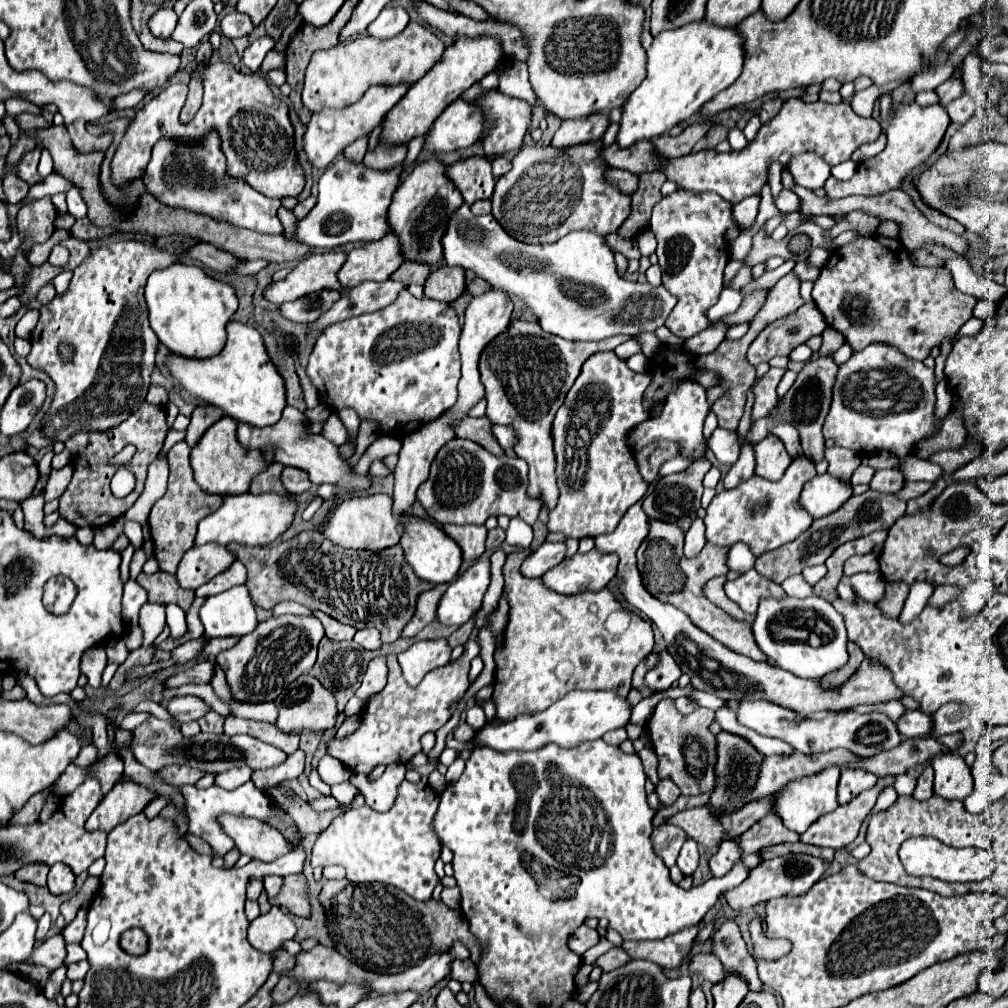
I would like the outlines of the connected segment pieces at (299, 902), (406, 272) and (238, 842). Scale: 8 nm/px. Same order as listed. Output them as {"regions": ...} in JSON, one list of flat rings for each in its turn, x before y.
{"regions":[[[293,874,283,878,283,886,277,896,269,898,271,904,285,906,295,916,311,916,309,904,309,888,303,874]],[[405,260,403,266,395,272,395,280,403,282,403,284,425,284,427,276,444,266,445,261,442,260,437,266,429,266,429,264,419,264,419,262,411,262,411,260]],[[221,814,221,816,217,816,217,822,219,822,221,830,229,838,233,838,233,842,241,850,241,854,247,854,251,858,271,862,291,850,289,842,277,828,273,828,257,818]]]}

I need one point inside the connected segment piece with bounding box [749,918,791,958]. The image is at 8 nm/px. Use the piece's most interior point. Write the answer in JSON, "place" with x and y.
{"place":[767,948]}

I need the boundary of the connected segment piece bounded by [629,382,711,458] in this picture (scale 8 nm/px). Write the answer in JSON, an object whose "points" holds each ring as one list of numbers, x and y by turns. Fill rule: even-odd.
{"points":[[679,382,677,388,667,396,667,406,663,408,663,414,659,418,649,418,647,422,639,424,635,432,629,436,629,444,633,450,643,448,645,444,653,440,671,440,679,444,681,454,699,458,705,454,705,444,703,444,703,420,707,418,711,406,707,404,707,394,705,390,695,384,695,382]]}

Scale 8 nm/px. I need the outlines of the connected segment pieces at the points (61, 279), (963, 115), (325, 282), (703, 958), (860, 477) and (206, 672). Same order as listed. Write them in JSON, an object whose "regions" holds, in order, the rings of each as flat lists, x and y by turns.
{"regions":[[[62,271,53,279,52,282,54,284,57,294,63,294,63,290,67,290,72,276,72,271]],[[961,94,959,98,955,98,955,100,951,100,947,104,947,112,949,112,951,120,959,122,959,124,965,124,973,116,975,108,977,106,975,106,975,102,973,102,973,98,969,94]],[[323,252,305,256,289,272,285,280,273,282,265,290,265,298,281,306,283,302,297,300,319,290,337,290,341,294,349,292,349,288,343,288,337,280,337,270,343,264,345,264,343,252]],[[699,954,699,956,693,956,691,958,691,964,689,964,689,970,703,976,705,980,711,980,713,984,719,984,725,980,727,972,721,964,721,960,713,954]],[[859,466,859,468,853,472,853,476,851,476,851,484,853,484,853,486,857,486,857,484,869,484,871,478,873,478,873,474,875,474,873,468]],[[205,660,205,662,199,662,191,668,185,668,181,672,175,672,173,676,169,676,165,680,165,686,167,688,177,688,177,686,183,686,183,684,189,684,189,682,195,682,195,684,207,684,213,676,213,662]]]}

